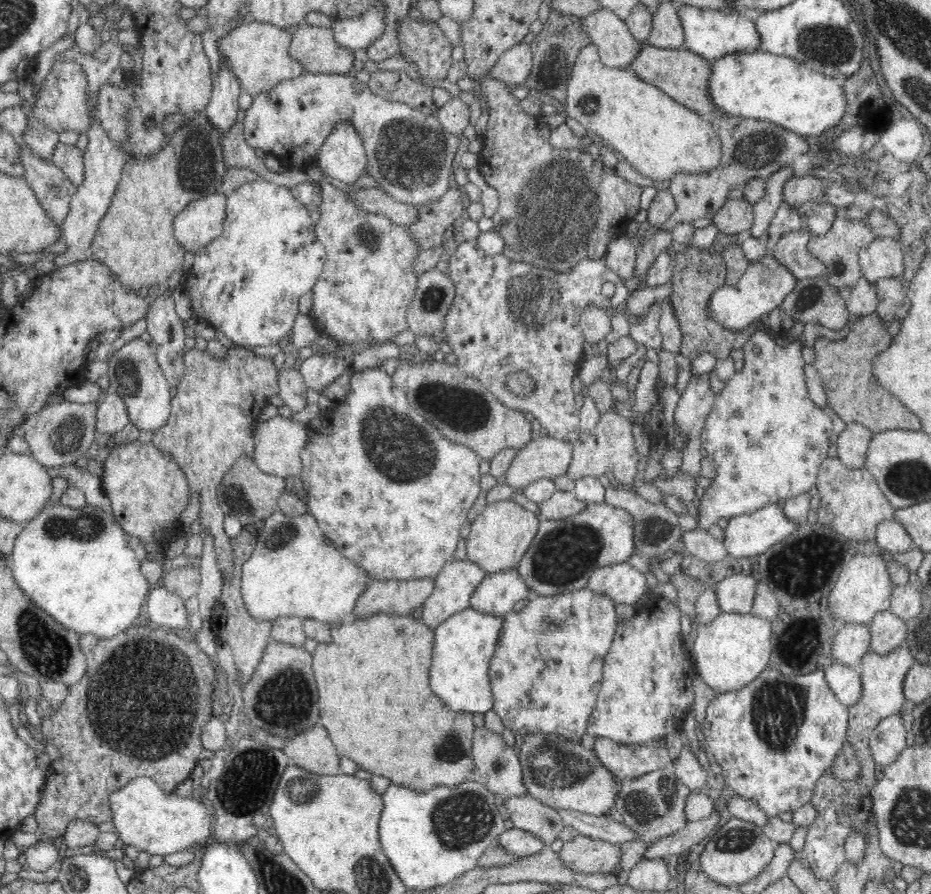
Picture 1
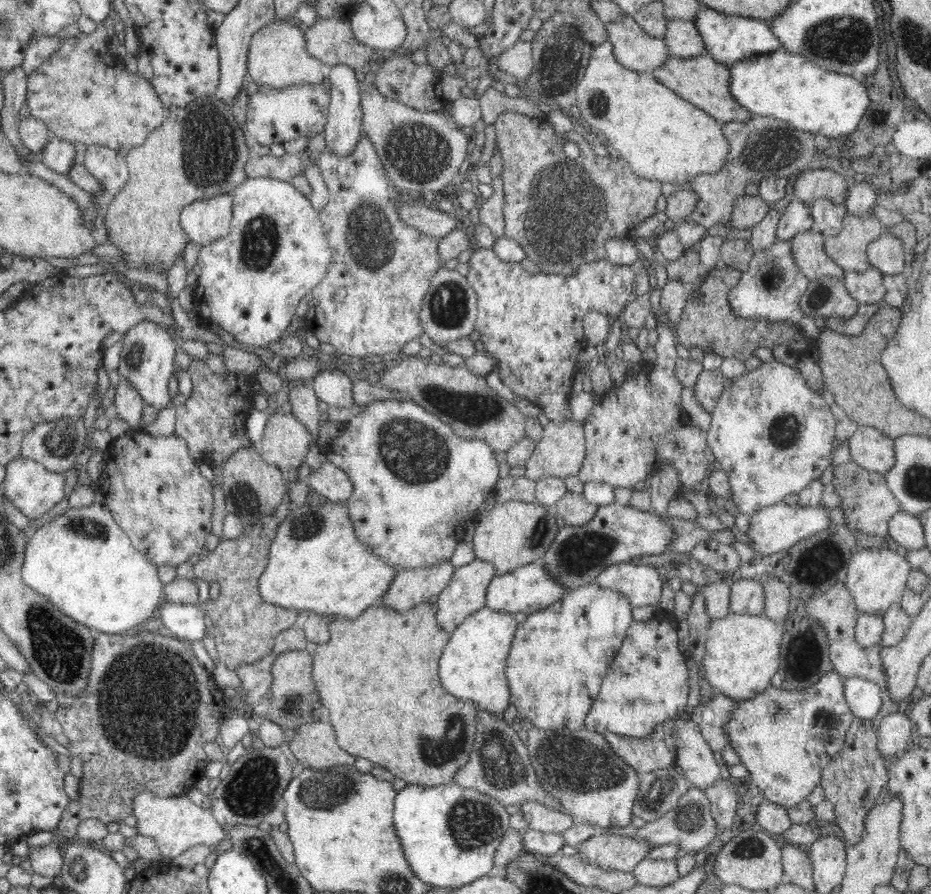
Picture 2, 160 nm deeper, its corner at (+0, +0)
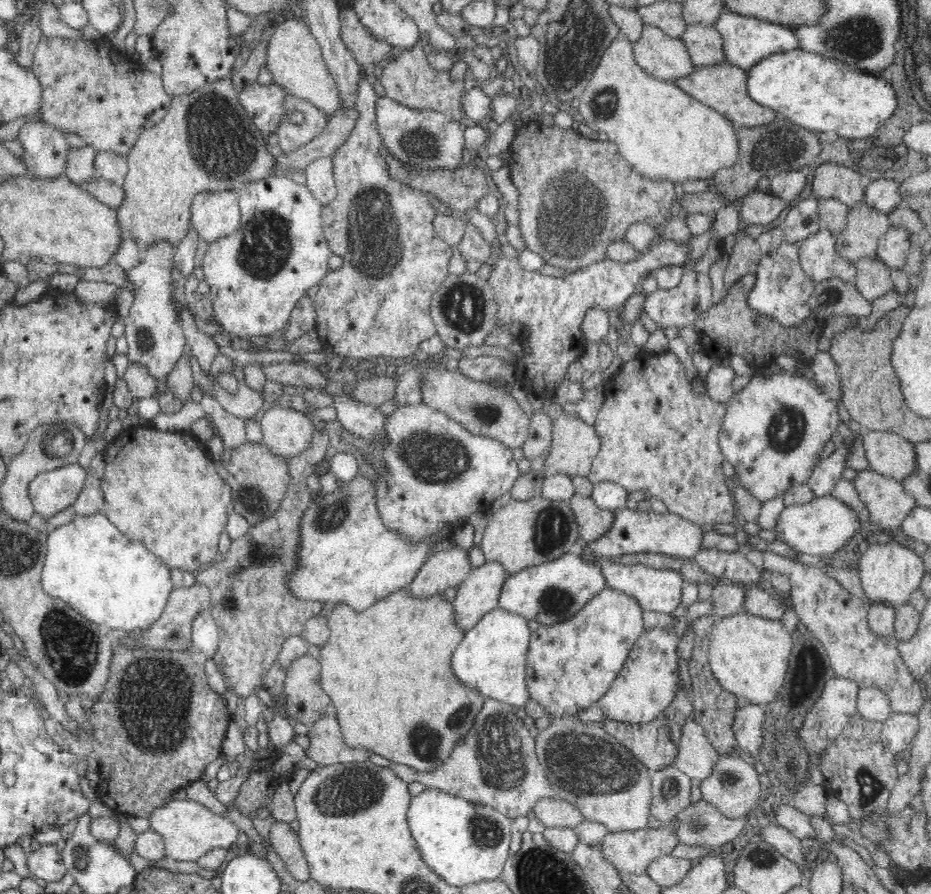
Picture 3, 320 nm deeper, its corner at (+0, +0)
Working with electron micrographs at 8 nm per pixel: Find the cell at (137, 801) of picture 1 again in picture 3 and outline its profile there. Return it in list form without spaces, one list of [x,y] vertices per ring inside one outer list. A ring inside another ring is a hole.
[[[182,799],[170,801],[148,816],[150,829],[164,837],[166,855],[184,862],[196,862],[214,848],[230,849],[236,843],[239,828],[226,816],[218,815],[198,800]]]

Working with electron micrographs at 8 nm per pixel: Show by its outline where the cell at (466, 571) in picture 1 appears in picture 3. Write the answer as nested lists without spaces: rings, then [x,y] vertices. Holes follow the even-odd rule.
[[[487,561],[470,570],[466,580],[458,584],[452,601],[460,629],[472,630],[486,614],[499,608],[498,598],[507,576],[507,570],[499,562]]]

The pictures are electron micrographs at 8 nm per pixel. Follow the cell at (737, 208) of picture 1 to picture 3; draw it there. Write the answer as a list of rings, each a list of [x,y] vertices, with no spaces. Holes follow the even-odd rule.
[[[756,192],[756,194],[750,194],[750,196],[744,198],[740,216],[742,216],[744,222],[762,224],[764,227],[764,224],[770,224],[773,220],[776,220],[787,205],[786,199],[778,198],[770,192],[766,194]]]

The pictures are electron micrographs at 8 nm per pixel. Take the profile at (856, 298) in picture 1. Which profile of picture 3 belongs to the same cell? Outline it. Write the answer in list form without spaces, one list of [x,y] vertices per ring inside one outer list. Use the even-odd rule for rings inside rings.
[[[878,253],[874,254],[872,258],[864,256],[864,258],[858,258],[856,262],[850,263],[854,265],[856,275],[856,279],[852,283],[868,302],[872,303],[876,298],[880,298],[894,289],[891,278],[893,270],[878,257]]]

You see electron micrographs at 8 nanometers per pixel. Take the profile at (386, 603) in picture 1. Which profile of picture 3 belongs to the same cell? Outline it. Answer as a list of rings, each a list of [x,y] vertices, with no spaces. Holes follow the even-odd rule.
[[[450,542],[429,556],[418,574],[412,578],[406,591],[414,597],[431,597],[442,594],[447,588],[466,580],[470,565],[469,550]]]

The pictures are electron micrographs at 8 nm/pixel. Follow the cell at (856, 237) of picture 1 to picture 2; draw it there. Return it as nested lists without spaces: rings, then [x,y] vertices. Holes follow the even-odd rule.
[[[847,213],[843,218],[840,234],[825,237],[824,249],[838,266],[845,270],[864,272],[869,267],[866,248],[882,233],[883,223],[879,217]]]

